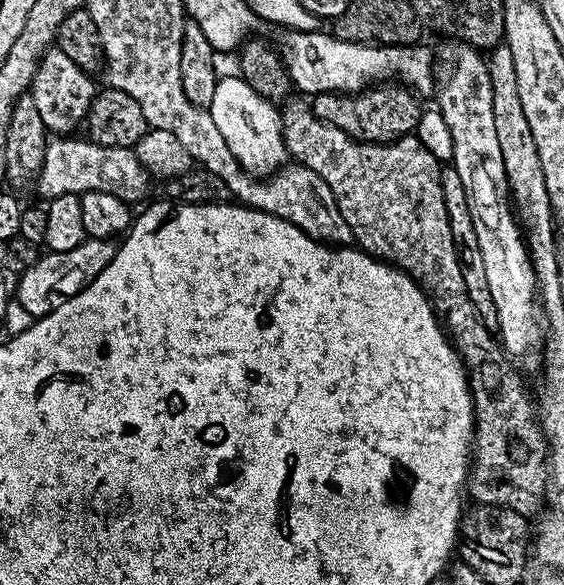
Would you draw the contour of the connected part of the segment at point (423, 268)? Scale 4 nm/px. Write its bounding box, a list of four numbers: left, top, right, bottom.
[280,102,548,517]

